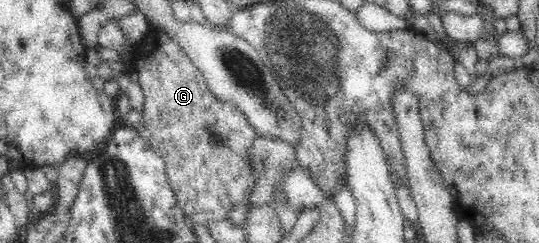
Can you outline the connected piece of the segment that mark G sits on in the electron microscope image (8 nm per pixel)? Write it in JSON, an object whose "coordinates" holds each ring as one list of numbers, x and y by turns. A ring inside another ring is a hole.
{"coordinates":[[150,29,133,46,133,69,139,75,138,82,144,93,142,118,136,131,163,160,167,184,189,221,206,226,229,219,230,208,245,200,244,194,256,185,257,178,244,154,258,134,233,104,222,105,215,99,199,69,168,33]]}

